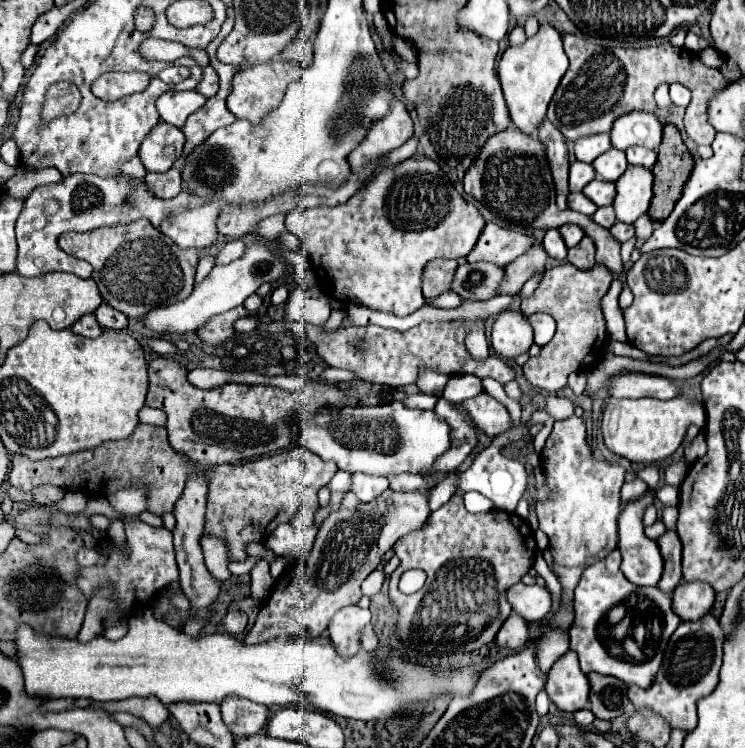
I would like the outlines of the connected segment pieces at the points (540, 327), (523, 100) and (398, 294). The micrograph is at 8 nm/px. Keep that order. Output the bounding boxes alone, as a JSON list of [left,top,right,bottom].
[[529,314,555,346],[499,22,569,136],[285,154,485,316]]

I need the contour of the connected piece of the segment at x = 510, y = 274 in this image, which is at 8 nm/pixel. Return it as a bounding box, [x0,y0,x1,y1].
[497,246,547,296]

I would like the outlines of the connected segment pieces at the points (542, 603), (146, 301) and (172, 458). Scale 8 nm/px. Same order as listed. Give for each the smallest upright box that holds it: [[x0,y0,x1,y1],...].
[[507,582,551,622],[57,218,200,318],[9,424,197,514]]

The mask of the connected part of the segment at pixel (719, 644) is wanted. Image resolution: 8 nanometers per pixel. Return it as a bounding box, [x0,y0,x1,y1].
[627,614,725,732]

